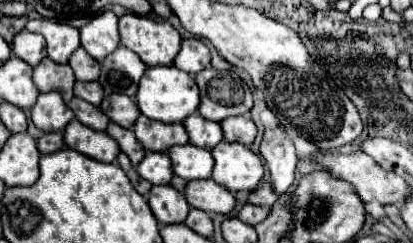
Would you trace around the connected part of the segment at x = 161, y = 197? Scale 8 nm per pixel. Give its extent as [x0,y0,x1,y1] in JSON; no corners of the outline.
[149,185,189,225]

